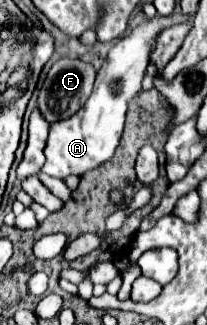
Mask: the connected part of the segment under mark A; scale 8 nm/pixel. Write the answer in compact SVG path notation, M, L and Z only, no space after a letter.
M172 16L172 18L152 18L146 20L142 26L138 26L130 36L122 38L106 56L104 66L98 70L96 84L92 96L86 100L86 104L70 118L50 124L50 134L46 142L46 164L42 168L44 174L54 178L66 178L70 174L82 176L88 170L98 168L106 160L114 156L114 150L120 142L122 130L124 130L124 116L128 110L130 100L142 90L140 82L144 76L144 70L150 60L150 52L154 50L154 38L162 28L188 22L188 16Z

